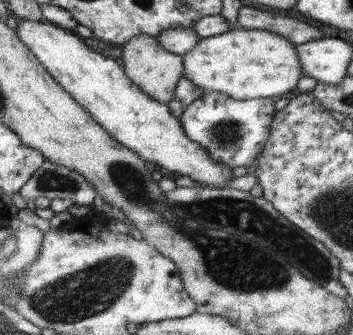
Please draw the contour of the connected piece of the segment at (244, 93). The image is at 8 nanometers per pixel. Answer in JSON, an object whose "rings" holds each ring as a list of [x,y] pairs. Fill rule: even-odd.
{"rings":[[[243,28],[233,29],[225,34],[219,36],[213,36],[211,38],[205,38],[201,40],[199,44],[189,53],[183,55],[184,61],[184,76],[189,82],[192,82],[197,88],[202,88],[204,92],[221,92],[227,96],[231,96],[235,100],[254,100],[254,99],[271,99],[273,96],[280,97],[281,94],[289,92],[296,87],[299,83],[300,76],[303,75],[303,68],[301,68],[300,57],[297,56],[297,46],[293,45],[293,42],[287,41],[284,37],[279,37],[276,33],[263,31],[260,29],[248,30]]]}

